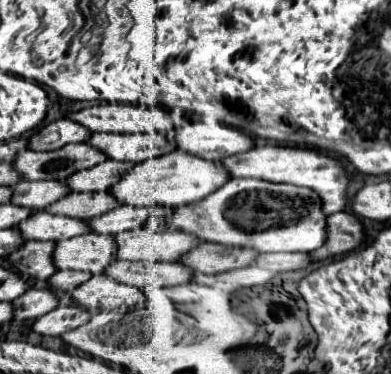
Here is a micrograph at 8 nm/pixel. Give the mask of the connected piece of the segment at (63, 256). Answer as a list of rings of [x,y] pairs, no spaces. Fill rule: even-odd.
[[[85,233],[83,237],[55,241],[53,263],[57,269],[77,269],[95,275],[103,273],[111,261],[115,261],[113,235]]]

